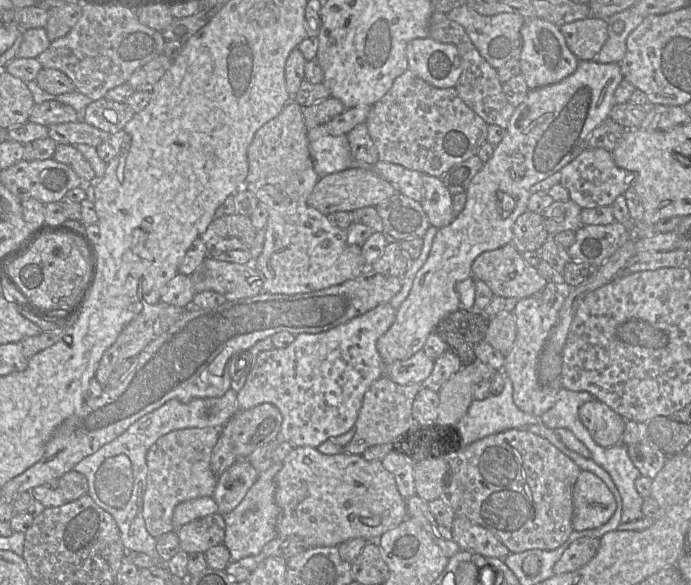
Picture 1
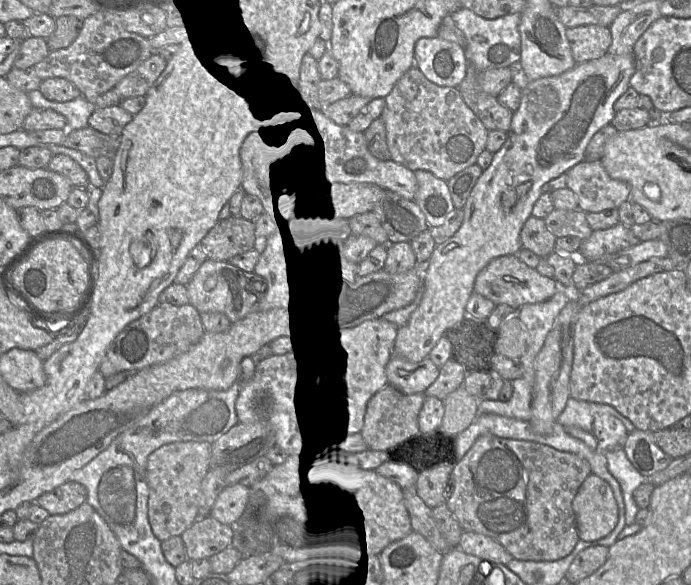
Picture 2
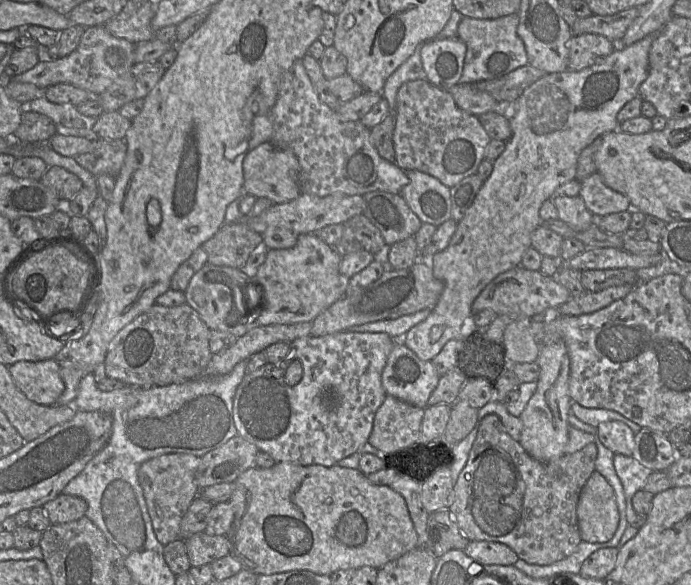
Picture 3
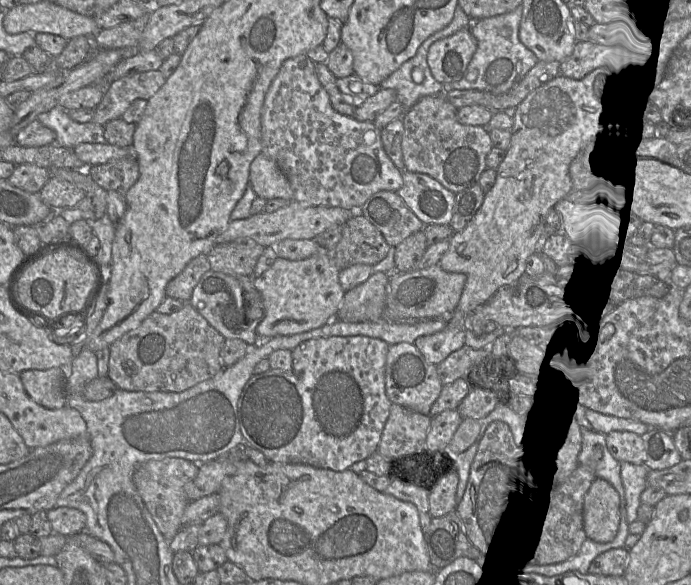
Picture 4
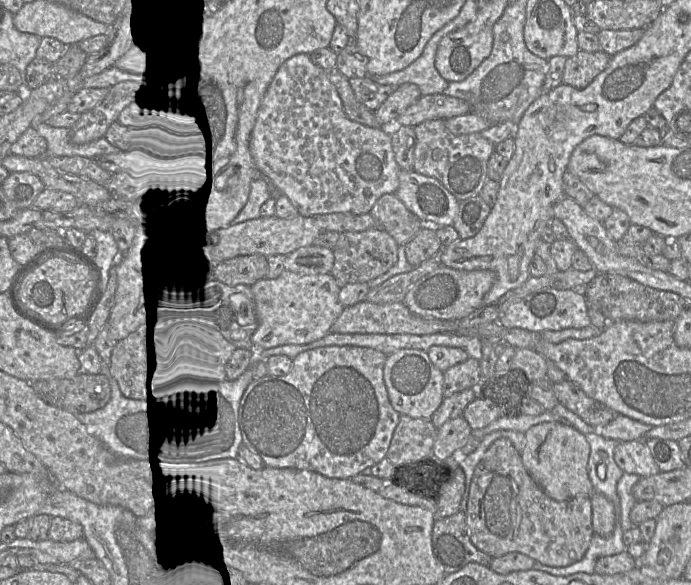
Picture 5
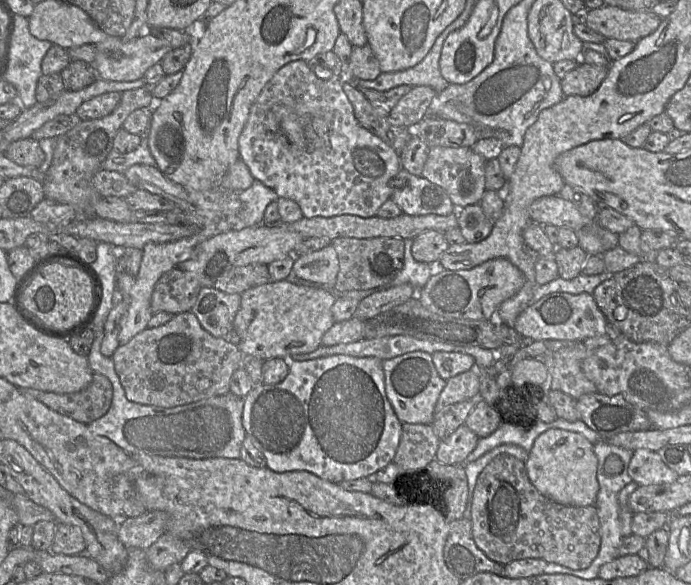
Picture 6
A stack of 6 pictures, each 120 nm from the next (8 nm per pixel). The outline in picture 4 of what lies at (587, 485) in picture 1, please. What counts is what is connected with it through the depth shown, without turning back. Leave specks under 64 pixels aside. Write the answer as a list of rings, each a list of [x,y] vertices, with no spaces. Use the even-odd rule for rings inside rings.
[[[595,478],[585,497],[583,528],[588,539],[598,543],[614,540],[620,525],[620,496],[606,480]]]

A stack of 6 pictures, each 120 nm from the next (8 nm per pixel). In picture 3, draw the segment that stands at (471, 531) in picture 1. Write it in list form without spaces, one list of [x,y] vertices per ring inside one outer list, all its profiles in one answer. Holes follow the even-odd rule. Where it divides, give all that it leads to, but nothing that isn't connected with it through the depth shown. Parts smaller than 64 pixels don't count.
[[[470,541],[463,550],[480,565],[514,565],[519,559],[507,545],[499,542]]]

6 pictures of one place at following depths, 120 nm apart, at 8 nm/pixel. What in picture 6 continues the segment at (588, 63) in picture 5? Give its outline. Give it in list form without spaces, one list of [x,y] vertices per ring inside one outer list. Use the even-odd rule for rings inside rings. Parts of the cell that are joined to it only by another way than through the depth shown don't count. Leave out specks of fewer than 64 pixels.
[[[580,61],[576,68],[568,72],[561,81],[565,96],[590,96],[607,76],[608,68],[590,65]]]

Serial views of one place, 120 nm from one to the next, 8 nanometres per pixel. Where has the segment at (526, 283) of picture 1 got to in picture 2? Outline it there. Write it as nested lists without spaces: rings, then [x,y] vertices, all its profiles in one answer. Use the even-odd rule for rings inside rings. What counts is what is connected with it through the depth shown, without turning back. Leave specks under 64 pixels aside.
[[[505,255],[492,260],[477,275],[474,293],[491,300],[495,306],[508,305],[518,310],[526,304],[536,304],[552,298],[562,289],[555,278],[541,275],[535,268],[523,263],[517,255]]]

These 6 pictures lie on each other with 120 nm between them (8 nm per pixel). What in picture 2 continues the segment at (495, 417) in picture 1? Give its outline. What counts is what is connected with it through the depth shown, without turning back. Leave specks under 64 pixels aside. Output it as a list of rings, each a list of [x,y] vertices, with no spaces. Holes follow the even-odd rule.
[[[522,378],[511,381],[511,384],[513,393],[510,400],[502,402],[480,399],[478,414],[495,414],[529,422],[532,411],[533,387]]]

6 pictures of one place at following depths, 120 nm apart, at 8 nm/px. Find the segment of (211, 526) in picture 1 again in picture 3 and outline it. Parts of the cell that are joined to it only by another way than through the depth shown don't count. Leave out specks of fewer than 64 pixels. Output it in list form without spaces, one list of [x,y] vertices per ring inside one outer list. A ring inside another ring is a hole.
[[[204,531],[187,538],[185,546],[191,566],[210,565],[230,553],[230,544],[226,535],[211,536]]]

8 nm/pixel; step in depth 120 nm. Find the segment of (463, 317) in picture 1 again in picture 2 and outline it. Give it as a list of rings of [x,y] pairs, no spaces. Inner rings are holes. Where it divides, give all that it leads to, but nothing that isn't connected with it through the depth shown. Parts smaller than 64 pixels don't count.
[[[467,316],[446,332],[451,343],[451,359],[460,363],[466,372],[490,372],[491,360],[496,354],[497,331],[489,327],[487,320],[472,320]]]

